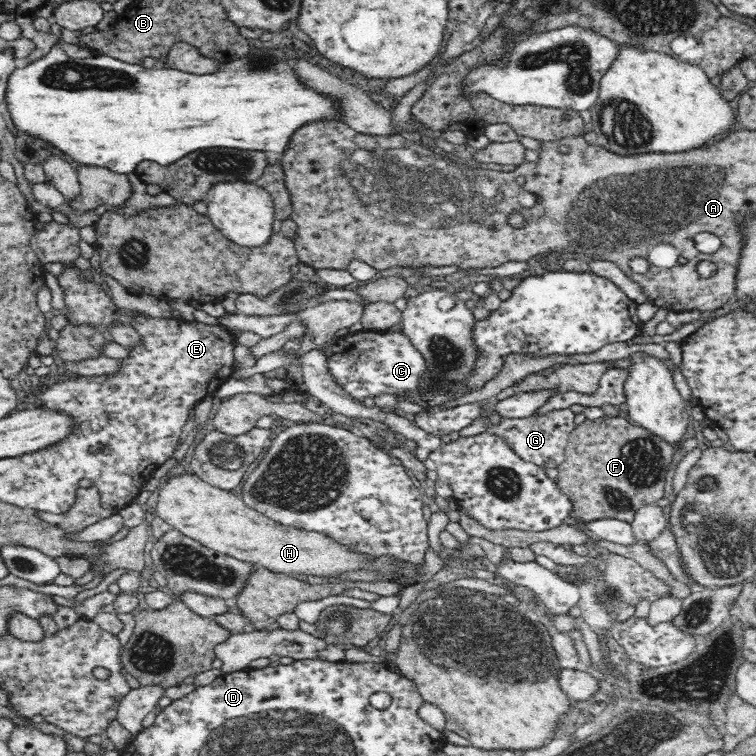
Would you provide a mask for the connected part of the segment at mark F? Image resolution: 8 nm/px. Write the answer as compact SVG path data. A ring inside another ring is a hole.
M625 417L600 418L576 425L570 433L566 447L564 462L558 464L557 484L573 501L573 517L582 522L612 518L626 523L634 520L634 512L640 506L657 503L664 497L664 486L668 481L668 472L672 470L672 462L678 458L674 444L659 437L658 434L635 424Z

